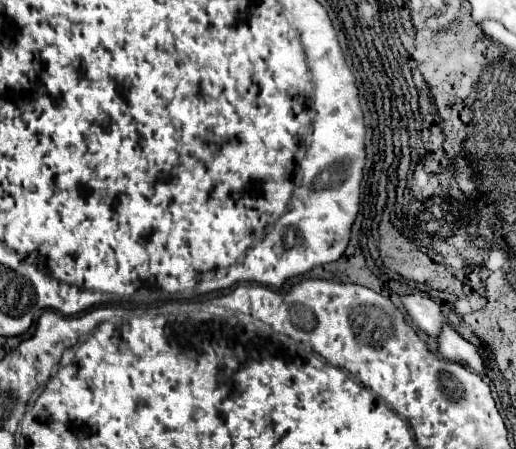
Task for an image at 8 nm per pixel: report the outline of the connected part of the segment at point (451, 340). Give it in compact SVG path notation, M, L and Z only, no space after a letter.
M445 325L441 329L441 335L435 337L435 341L437 341L437 351L445 359L457 361L475 373L483 373L483 359L479 355L479 349L475 345L467 343L455 329Z

